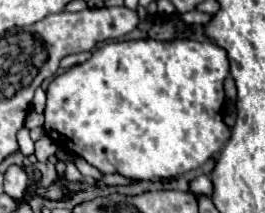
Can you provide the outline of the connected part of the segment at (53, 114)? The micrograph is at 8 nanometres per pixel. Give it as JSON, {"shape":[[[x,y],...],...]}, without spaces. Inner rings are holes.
{"shape":[[[135,40],[105,44],[81,66],[53,78],[47,88],[45,132],[59,146],[85,158],[103,174],[115,172],[139,180],[173,178],[199,168],[229,140],[229,128],[221,116],[225,102],[223,80],[227,74],[227,54],[211,42]]]}

